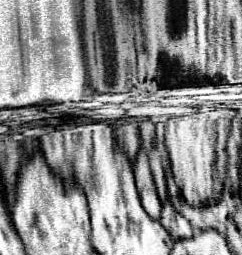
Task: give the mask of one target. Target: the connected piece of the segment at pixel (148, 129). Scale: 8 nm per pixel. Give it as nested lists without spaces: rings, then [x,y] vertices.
[[[145,120],[139,124],[139,134],[141,134],[141,140],[143,140],[143,148],[149,152],[151,146],[153,146],[153,138],[155,138],[155,126],[151,120]]]

